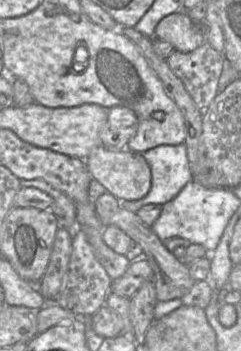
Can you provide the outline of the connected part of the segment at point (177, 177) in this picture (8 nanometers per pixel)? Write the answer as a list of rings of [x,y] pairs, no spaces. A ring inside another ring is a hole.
[[[184,143],[159,145],[143,152],[151,169],[151,188],[148,194],[135,201],[119,199],[120,208],[136,213],[147,204],[159,204],[172,200],[192,180],[192,173]]]

